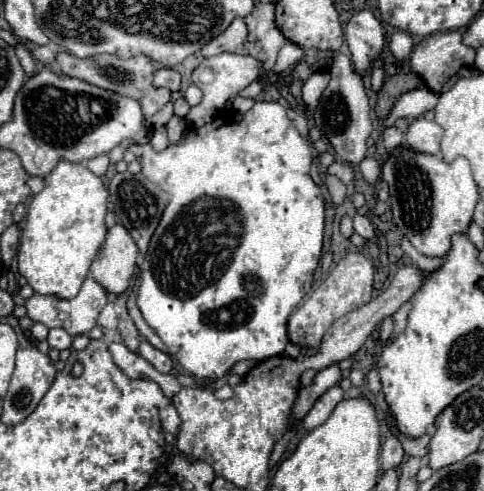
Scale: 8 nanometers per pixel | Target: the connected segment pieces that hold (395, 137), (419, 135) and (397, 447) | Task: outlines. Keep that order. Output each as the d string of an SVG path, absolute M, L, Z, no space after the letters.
M395 125L385 127L385 131L383 131L383 145L387 147L387 151L393 151L401 143L403 143L403 131L399 127L395 127Z
M419 117L415 121L411 121L405 139L407 139L407 147L411 147L413 151L421 151L421 153L431 153L431 155L439 155L439 141L441 141L441 125L437 125L435 121L429 121L425 117Z
M391 435L383 447L381 447L381 461L383 461L383 469L391 469L391 467L399 467L401 461L403 461L403 447L397 439L397 435Z

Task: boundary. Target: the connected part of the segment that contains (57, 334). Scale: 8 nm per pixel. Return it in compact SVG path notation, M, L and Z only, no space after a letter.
M49 329L49 335L47 335L47 343L49 343L49 347L53 347L53 349L69 349L71 347L71 337L69 337L69 333L65 331L65 329Z

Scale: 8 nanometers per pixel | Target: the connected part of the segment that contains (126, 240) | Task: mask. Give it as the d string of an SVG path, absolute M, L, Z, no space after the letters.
M117 223L107 231L107 239L91 265L93 279L105 287L107 293L121 295L129 287L137 253L137 245L131 235Z

